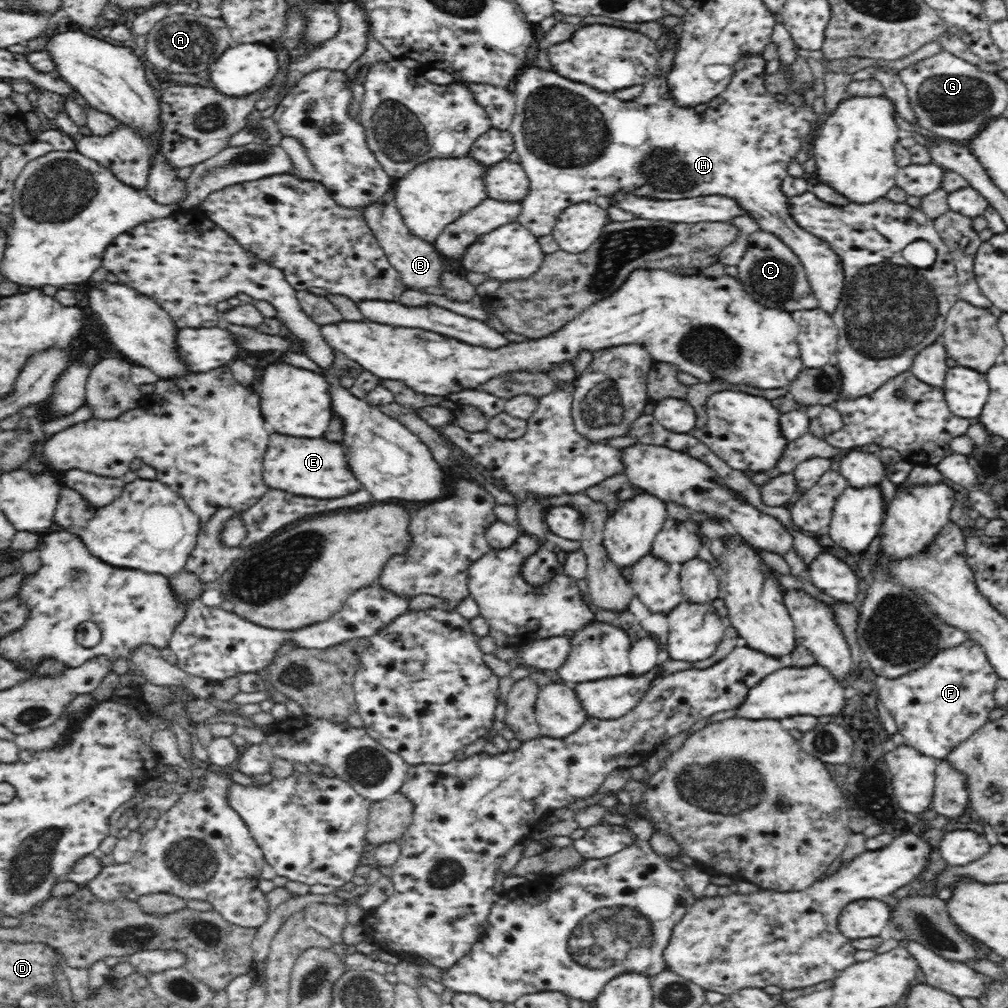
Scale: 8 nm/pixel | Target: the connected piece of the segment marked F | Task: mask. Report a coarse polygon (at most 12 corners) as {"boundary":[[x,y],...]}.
{"boundary":[[968,639],[878,696],[938,760],[989,722],[998,673]]}

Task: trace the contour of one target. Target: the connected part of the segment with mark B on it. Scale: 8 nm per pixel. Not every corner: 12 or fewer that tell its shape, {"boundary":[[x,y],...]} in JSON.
{"boundary":[[393,202],[362,209],[408,289],[440,292],[442,256]]}

